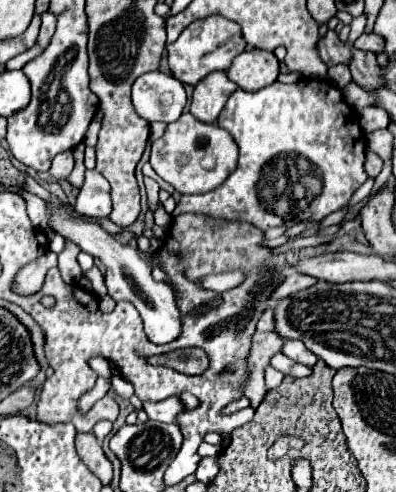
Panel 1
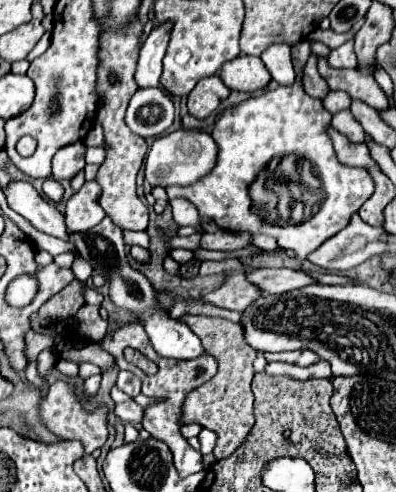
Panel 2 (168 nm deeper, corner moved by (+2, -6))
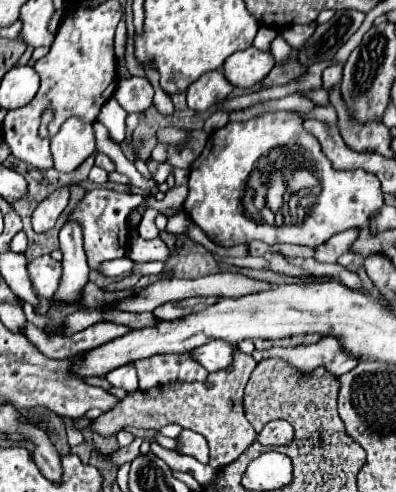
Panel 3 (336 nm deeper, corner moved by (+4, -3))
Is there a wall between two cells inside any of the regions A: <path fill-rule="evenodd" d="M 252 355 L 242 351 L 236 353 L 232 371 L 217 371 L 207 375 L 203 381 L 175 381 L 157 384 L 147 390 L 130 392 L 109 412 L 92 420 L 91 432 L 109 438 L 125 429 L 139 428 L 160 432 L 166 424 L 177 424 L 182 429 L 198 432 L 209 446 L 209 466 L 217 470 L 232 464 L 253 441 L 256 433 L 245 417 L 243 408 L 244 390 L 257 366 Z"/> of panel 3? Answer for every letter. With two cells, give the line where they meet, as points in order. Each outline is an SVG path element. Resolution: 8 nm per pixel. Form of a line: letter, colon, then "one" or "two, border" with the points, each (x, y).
A: one

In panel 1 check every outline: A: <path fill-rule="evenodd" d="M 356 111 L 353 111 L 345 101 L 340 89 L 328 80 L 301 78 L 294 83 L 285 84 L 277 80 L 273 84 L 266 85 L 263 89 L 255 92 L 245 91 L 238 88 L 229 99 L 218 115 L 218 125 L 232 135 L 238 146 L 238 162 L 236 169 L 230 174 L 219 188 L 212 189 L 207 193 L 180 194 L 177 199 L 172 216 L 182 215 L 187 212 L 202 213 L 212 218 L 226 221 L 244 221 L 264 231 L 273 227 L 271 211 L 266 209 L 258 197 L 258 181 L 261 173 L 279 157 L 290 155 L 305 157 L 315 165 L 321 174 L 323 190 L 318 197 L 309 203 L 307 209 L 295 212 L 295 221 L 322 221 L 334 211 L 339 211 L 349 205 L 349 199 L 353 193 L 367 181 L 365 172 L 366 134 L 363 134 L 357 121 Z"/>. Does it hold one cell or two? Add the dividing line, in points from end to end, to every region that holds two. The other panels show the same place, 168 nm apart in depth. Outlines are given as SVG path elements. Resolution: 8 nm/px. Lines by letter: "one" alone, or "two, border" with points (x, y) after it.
A: one

